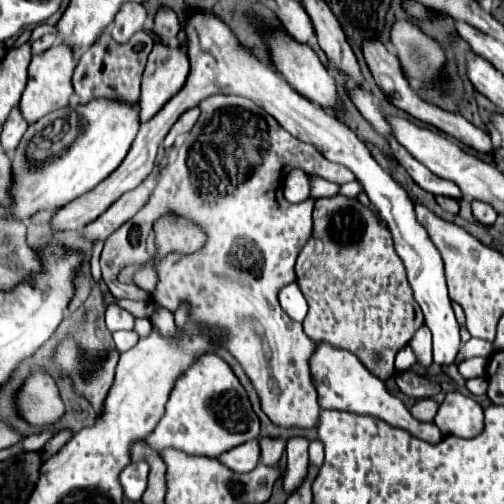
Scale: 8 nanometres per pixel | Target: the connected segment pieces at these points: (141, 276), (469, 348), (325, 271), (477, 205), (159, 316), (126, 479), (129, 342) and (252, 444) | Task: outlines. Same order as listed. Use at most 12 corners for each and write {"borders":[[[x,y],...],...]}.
{"borders":[[[149,265],[135,273],[135,285],[153,291],[157,273]],[[469,339],[455,363],[469,357],[487,357],[495,351],[493,343]],[[317,199],[307,337],[389,379],[423,325],[389,229]],[[473,201],[473,217],[483,225],[493,225],[497,213],[483,201]],[[153,307],[151,321],[165,337],[177,333],[174,314]],[[129,463],[121,471],[123,493],[139,501],[147,489],[149,465]],[[115,331],[113,341],[119,353],[138,342],[137,331]],[[259,441],[221,453],[219,461],[237,473],[259,465]]]}

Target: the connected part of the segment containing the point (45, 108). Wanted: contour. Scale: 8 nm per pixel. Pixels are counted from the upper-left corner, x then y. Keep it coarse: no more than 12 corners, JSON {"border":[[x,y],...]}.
{"border":[[55,43],[29,65],[21,113],[35,123],[73,95],[77,57]]}

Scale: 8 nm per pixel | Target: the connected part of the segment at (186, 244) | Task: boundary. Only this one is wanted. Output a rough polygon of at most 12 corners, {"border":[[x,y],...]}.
{"border":[[181,217],[155,223],[157,255],[193,253],[205,233]]}

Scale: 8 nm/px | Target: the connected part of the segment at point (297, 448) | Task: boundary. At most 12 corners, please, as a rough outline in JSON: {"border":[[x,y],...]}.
{"border":[[287,441],[287,464],[283,487],[295,491],[307,475],[309,441]]}

